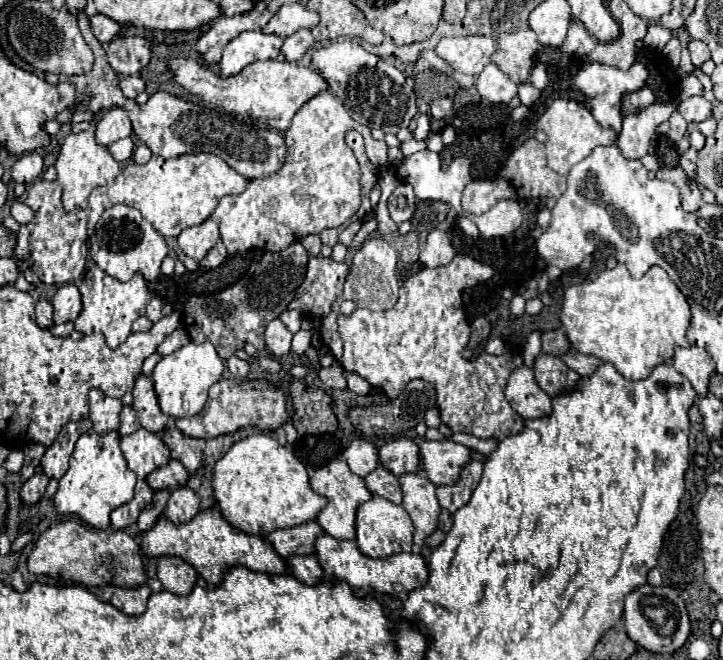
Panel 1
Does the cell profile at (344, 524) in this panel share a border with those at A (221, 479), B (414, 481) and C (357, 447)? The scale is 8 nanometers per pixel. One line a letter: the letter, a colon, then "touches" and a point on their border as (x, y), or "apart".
A: touches (317, 493)
B: apart
C: touches (350, 468)

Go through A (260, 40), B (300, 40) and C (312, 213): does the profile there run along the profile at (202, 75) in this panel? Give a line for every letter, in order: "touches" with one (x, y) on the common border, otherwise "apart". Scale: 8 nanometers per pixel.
A: touches (246, 65)
B: touches (290, 61)
C: touches (302, 105)

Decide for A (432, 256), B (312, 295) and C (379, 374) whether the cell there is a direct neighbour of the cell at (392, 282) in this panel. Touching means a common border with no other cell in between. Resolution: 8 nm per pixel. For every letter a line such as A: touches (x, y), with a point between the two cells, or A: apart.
A: apart
B: touches (345, 281)
C: touches (384, 310)

